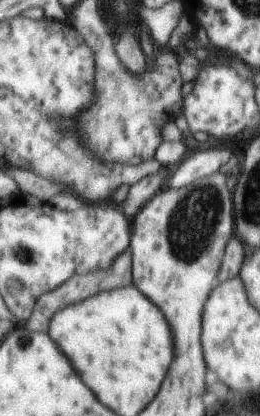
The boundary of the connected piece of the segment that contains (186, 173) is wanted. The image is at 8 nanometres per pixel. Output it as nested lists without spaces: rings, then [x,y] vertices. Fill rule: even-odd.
[[[212,148],[198,152],[190,158],[186,158],[174,171],[168,182],[168,187],[184,188],[192,184],[198,178],[212,176],[218,173],[218,170],[230,160],[230,150],[222,148]]]

